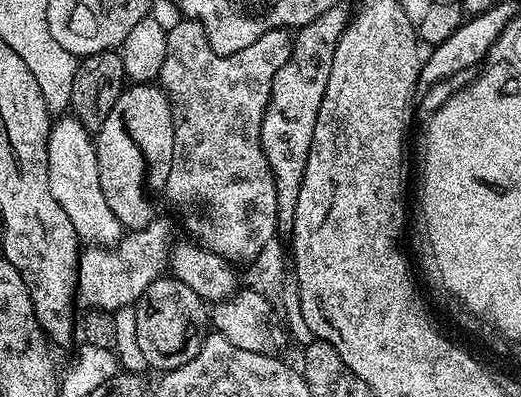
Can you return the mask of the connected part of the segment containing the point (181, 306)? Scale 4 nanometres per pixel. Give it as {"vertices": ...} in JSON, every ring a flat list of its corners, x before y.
{"vertices":[[164,274,147,287,145,294,134,305,136,312,137,343,148,369,159,368,160,373,185,366,201,350,209,335,209,308,204,300,185,282]]}

